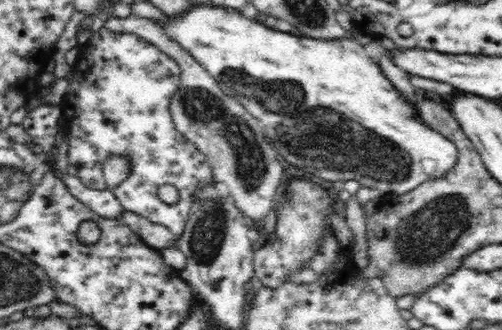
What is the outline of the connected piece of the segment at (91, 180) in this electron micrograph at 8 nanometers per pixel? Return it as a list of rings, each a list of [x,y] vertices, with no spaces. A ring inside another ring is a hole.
[[[104,27],[93,33],[92,39],[82,48],[81,58],[89,62],[90,71],[84,73],[78,82],[70,82],[69,94],[63,97],[60,104],[65,138],[69,140],[67,173],[78,177],[90,189],[108,188],[124,210],[146,217],[152,223],[164,225],[174,235],[182,235],[196,193],[203,185],[214,181],[206,156],[176,131],[171,117],[170,103],[180,87],[179,63],[137,35],[116,33]],[[111,155],[128,156],[130,160],[130,175],[115,188],[107,187],[103,176],[103,163]],[[166,183],[174,185],[180,194],[180,199],[174,205],[166,205],[158,198],[158,187]]]

